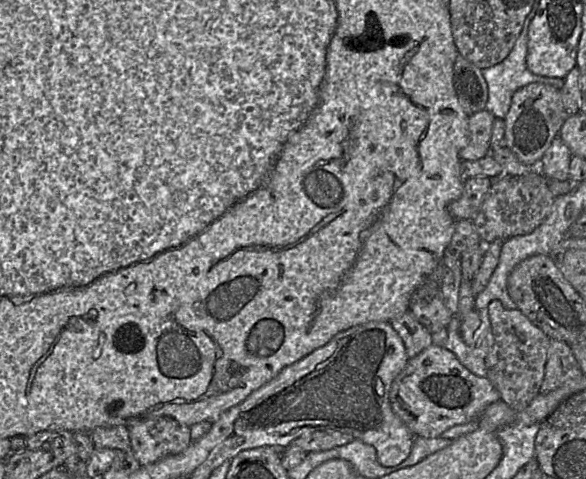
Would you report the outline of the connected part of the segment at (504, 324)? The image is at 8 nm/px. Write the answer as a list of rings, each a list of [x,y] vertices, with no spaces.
[[[498,300],[487,306],[487,312],[494,342],[485,359],[486,378],[507,405],[516,411],[522,410],[539,393],[551,339],[520,310],[505,309]]]

